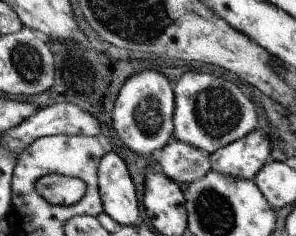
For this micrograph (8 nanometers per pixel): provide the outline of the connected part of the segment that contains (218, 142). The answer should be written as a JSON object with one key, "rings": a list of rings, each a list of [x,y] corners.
{"rings":[[[186,72],[173,88],[173,137],[210,155],[258,128],[254,103],[234,82],[203,72]]]}

